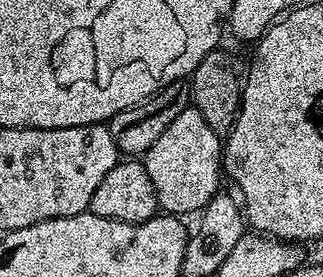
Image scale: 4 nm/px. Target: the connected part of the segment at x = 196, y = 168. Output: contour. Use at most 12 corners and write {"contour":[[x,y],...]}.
{"contour":[[192,104],[143,155],[157,205],[204,211],[222,135]]}

